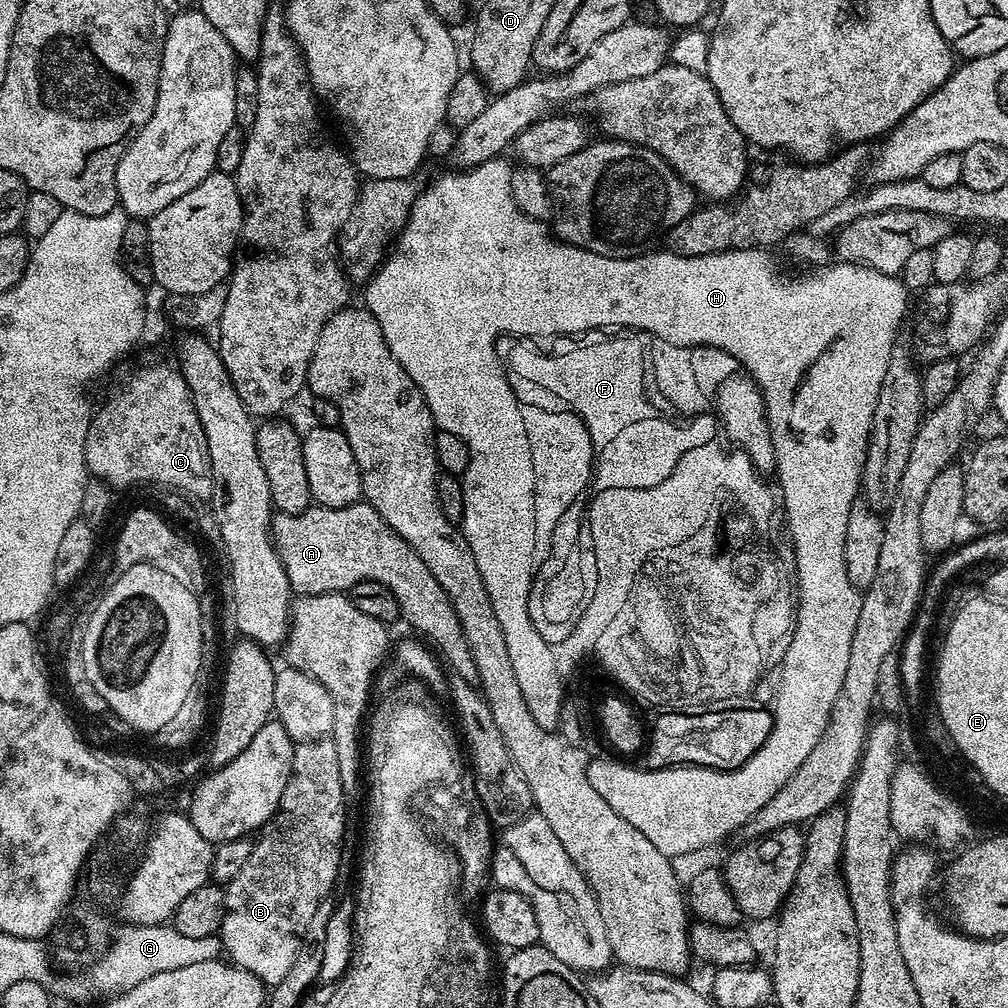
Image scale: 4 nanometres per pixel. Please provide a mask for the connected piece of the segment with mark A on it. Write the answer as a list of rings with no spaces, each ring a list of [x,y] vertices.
[[[357,502],[345,508],[310,506],[302,514],[276,512],[272,517],[272,542],[280,554],[286,578],[297,597],[317,596],[327,592],[344,594],[358,582],[367,580],[382,582],[382,586],[386,586],[386,590],[390,590],[390,594],[398,598],[400,620],[408,623],[413,628],[411,630],[413,633],[430,642],[439,659],[450,669],[451,675],[461,676],[471,685],[477,683],[476,667],[470,654],[470,646],[466,642],[466,633],[462,630],[462,622],[458,622],[458,614],[454,614],[450,598],[446,598],[446,590],[438,586],[438,578],[430,574],[426,562],[418,558],[416,551],[372,509],[371,504]]]

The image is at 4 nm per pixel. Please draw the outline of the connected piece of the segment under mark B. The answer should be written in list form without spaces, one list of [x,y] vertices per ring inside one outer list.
[[[331,739],[307,740],[305,744],[296,744],[292,750],[292,773],[286,782],[286,790],[282,790],[280,799],[280,809],[272,815],[272,819],[264,825],[259,833],[258,839],[253,843],[250,850],[250,859],[243,864],[242,870],[224,888],[226,898],[226,914],[222,918],[222,926],[218,933],[222,952],[225,957],[235,967],[250,970],[265,986],[275,986],[286,978],[286,973],[290,971],[290,966],[294,966],[294,958],[300,956],[300,945],[304,942],[304,935],[310,926],[310,918],[314,918],[314,910],[326,899],[329,899],[328,891],[332,888],[332,883],[336,880],[336,875],[340,872],[340,855],[344,852],[344,827],[348,824],[348,804],[344,801],[346,789],[342,782],[342,770],[338,770],[338,750],[334,750]]]

